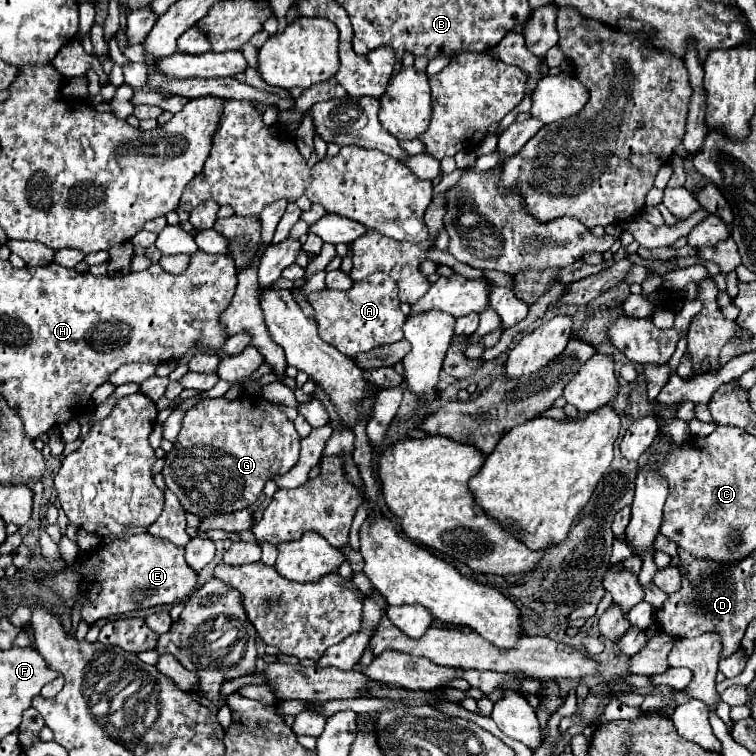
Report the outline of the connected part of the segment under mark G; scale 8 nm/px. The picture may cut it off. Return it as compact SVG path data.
M244 397L228 401L202 399L198 405L188 409L174 449L166 455L170 473L164 473L166 487L180 499L182 507L198 517L208 517L214 513L232 513L238 509L252 507L264 489L264 483L274 473L290 471L298 461L300 435L296 433L292 421L280 411L278 405L258 397Z

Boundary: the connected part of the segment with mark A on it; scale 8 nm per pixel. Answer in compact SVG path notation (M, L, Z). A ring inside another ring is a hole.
M372 273L370 277L354 283L350 291L324 289L320 293L312 293L308 295L308 301L316 311L320 337L346 357L354 357L378 345L396 343L404 337L402 325L406 323L406 315L400 311L398 287L386 273Z

